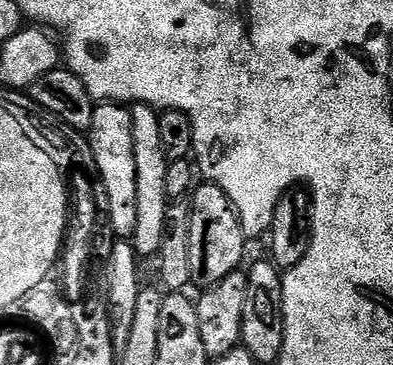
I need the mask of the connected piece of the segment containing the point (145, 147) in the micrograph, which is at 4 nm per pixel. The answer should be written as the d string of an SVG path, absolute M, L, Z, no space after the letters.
M142 103L132 104L131 141L135 143L135 198L138 218L135 220L135 233L131 244L138 256L156 256L166 235L164 218L171 201L167 197L167 169L171 160L163 153L163 145L159 142L159 114L154 108Z

